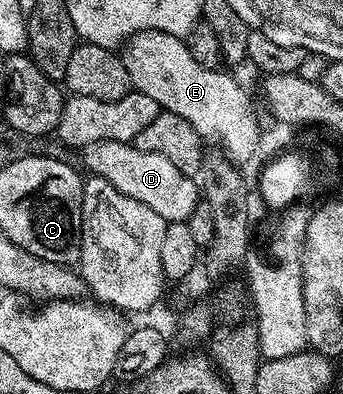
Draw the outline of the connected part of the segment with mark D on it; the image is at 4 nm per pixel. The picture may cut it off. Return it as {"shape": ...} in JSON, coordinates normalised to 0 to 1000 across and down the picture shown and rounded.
{"shape":[[[297,355],[248,378],[254,439],[303,452],[338,472],[373,503],[443,523],[466,553],[487,563],[539,563],[554,556],[560,533],[583,513],[583,467],[563,447],[542,447],[478,391],[394,376],[388,363],[353,365],[335,355]]]}

